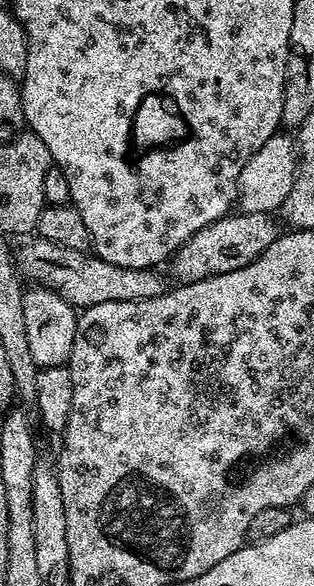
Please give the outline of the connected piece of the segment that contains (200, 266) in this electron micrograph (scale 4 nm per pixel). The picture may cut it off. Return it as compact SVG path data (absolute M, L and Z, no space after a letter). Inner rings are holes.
M229 213L218 221L206 225L206 229L198 229L194 237L187 239L174 252L170 260L170 275L181 284L202 281L206 277L218 277L218 273L234 273L234 269L242 269L242 265L250 265L270 245L274 245L278 234L275 218L266 213Z

